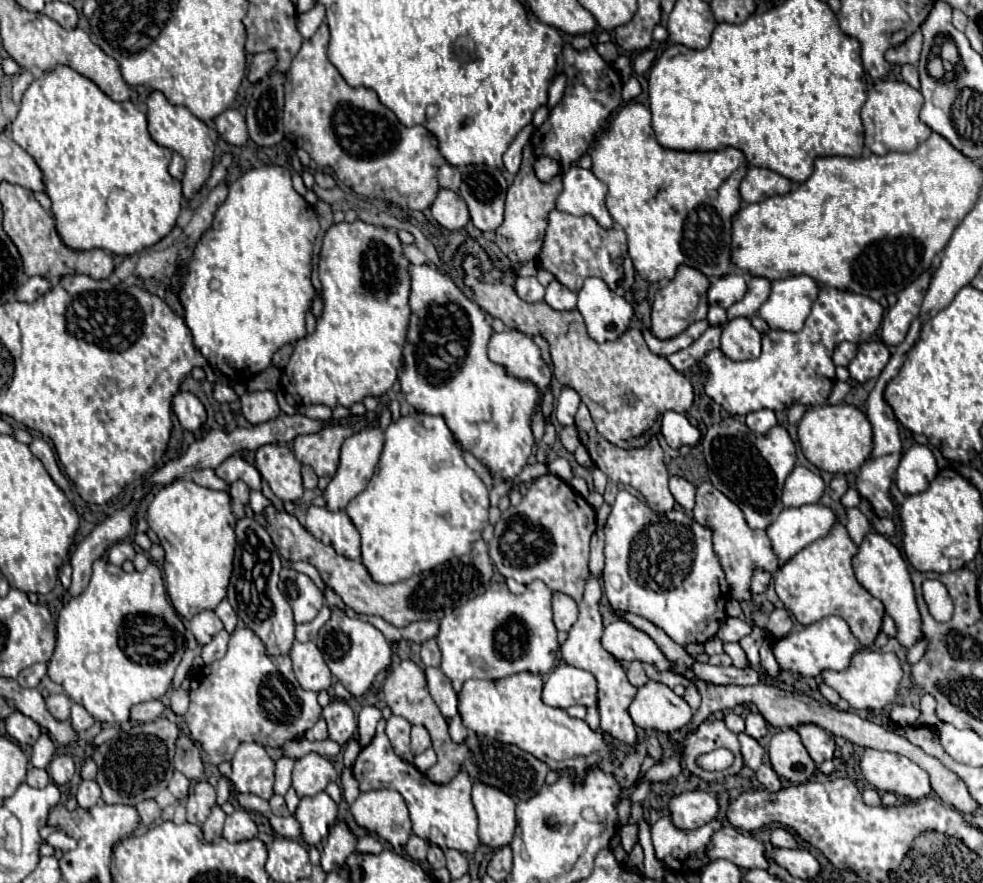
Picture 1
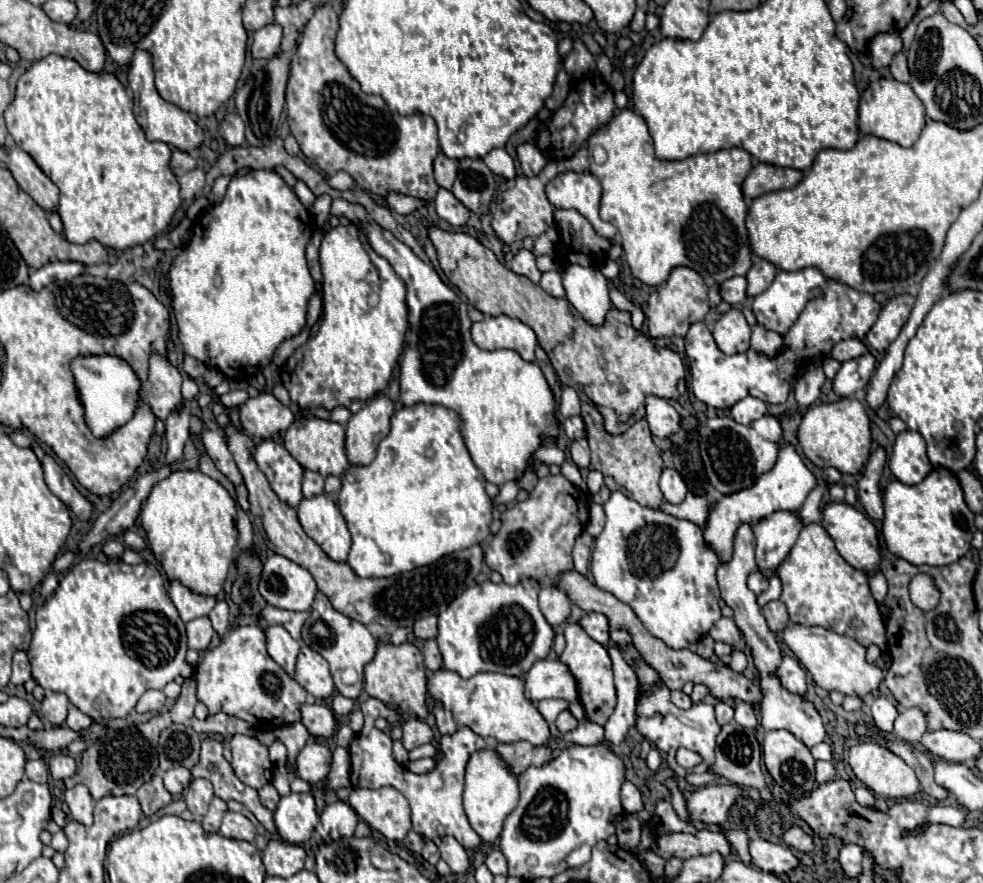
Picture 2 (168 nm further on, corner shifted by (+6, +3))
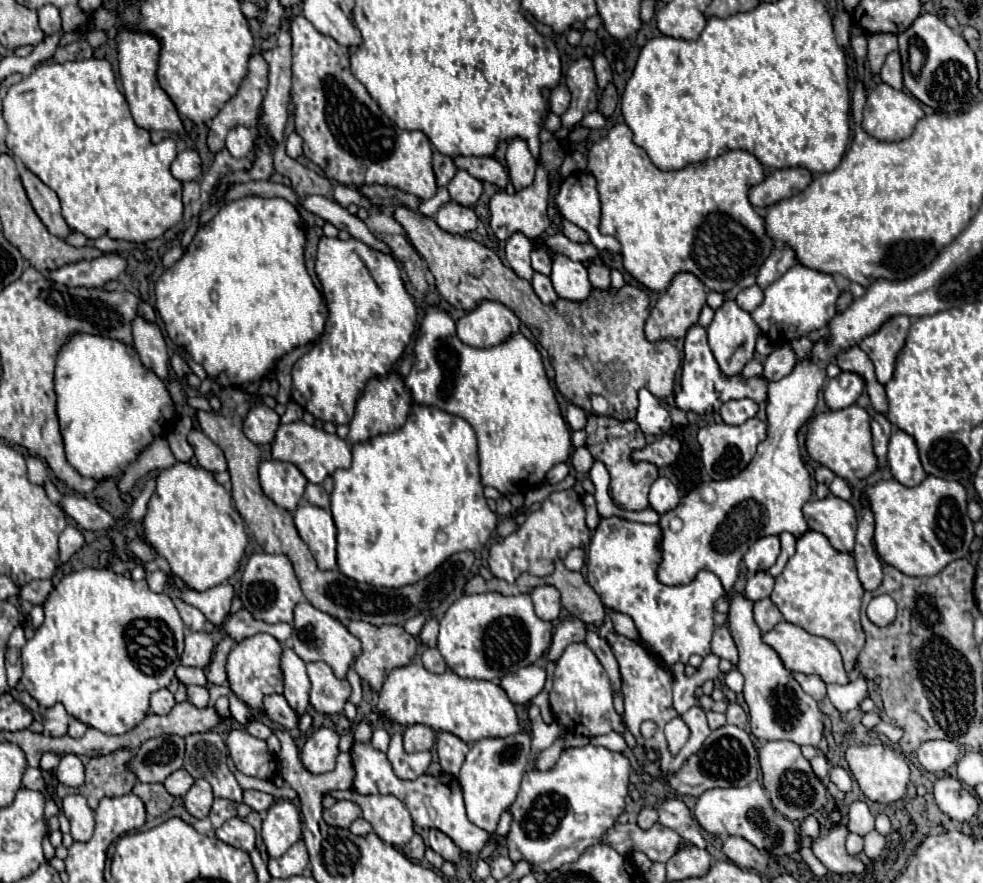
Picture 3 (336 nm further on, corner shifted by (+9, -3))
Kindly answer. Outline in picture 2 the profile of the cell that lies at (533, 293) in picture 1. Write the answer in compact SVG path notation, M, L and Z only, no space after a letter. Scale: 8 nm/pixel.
M518 248L512 262L510 262L510 268L516 272L516 274L522 274L522 276L528 276L532 282L540 282L540 270L536 268L536 256L526 250L526 248Z

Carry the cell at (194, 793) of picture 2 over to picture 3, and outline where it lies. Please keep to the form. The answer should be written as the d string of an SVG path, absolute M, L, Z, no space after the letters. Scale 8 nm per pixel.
M195 780L191 790L185 794L185 808L195 818L205 818L213 804L213 792L207 780Z

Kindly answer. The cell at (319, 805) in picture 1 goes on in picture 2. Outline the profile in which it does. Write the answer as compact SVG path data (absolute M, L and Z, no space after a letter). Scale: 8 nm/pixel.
M312 794L282 796L274 810L276 830L280 838L288 844L308 842L316 822L318 822L318 814Z

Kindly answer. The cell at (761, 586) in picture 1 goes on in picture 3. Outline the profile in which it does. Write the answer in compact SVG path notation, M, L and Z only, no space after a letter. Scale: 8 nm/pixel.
M757 572L757 574L749 576L747 586L745 586L745 596L747 596L751 602L757 602L757 600L761 600L761 598L767 598L767 596L771 596L773 582L775 582L775 580L773 580L767 572Z

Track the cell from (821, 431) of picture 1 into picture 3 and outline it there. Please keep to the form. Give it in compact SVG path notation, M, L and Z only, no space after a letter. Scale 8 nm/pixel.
M851 404L841 410L829 410L823 414L815 414L807 424L805 448L809 456L819 462L821 466L833 470L839 478L845 480L863 480L871 476L877 468L877 458L873 454L871 444L871 418L865 408Z

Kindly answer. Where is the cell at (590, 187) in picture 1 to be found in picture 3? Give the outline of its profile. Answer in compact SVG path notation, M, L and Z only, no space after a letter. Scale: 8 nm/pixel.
M589 172L571 174L563 180L559 194L555 198L561 216L589 234L589 240L611 254L621 250L621 244L613 236L599 232L599 194L595 188L595 178Z

